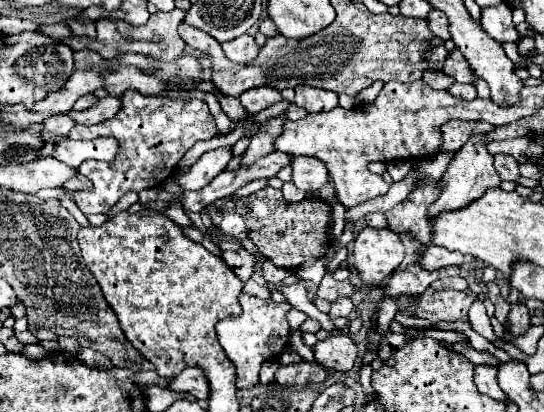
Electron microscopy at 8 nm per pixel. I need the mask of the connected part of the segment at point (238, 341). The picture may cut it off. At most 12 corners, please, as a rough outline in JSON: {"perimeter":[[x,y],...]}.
{"perimeter":[[239,295],[243,313],[221,319],[217,339],[237,387],[259,383],[263,361],[289,341],[291,303]]}

